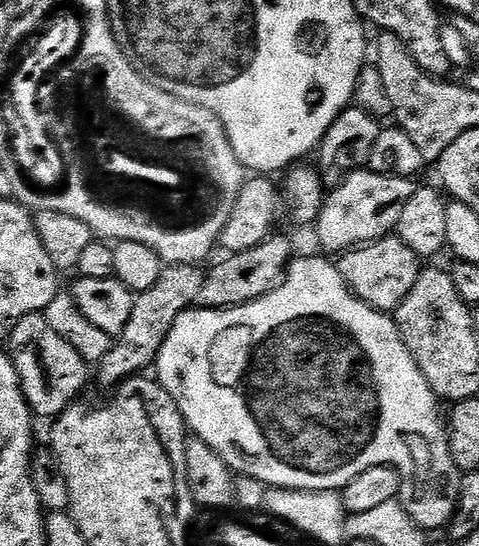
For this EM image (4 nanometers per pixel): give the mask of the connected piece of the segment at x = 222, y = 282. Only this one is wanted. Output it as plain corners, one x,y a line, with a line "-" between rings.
275,234
260,242
260,246
252,246
252,250
232,252
222,259
226,260
220,261
214,269
211,267
204,278
204,286
198,295
198,304
203,308
235,308
276,290
276,286
280,286
280,282
286,277
290,263
296,259
296,251
294,252
294,244
288,237

